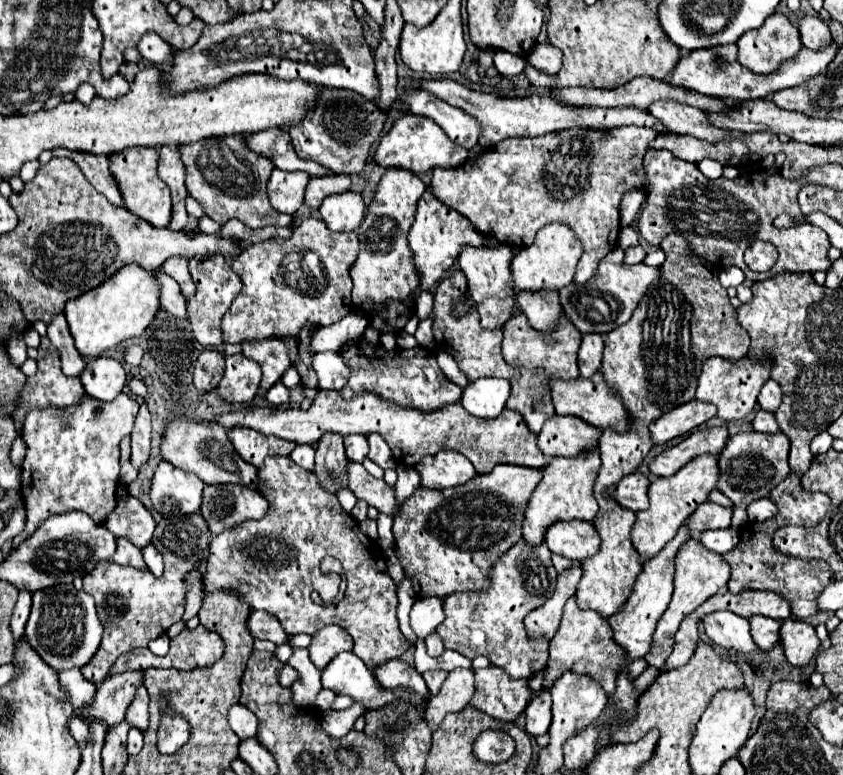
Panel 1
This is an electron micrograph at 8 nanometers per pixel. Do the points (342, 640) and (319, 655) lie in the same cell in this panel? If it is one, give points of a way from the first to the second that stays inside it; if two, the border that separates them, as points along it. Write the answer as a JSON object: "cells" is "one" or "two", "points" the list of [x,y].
{"cells":"one","points":[[330,643]]}

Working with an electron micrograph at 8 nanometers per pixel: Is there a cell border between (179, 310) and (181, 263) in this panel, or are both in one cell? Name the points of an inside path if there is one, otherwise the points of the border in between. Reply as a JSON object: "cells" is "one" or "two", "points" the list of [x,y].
{"cells":"two","points":[[160,270],[166,272],[168,276],[171,276],[178,282],[181,293],[187,301]]}

